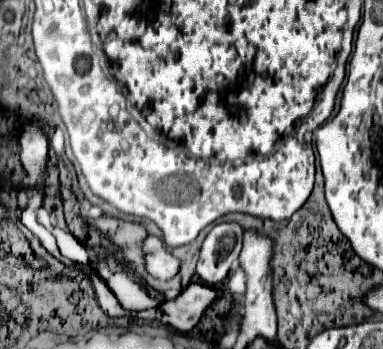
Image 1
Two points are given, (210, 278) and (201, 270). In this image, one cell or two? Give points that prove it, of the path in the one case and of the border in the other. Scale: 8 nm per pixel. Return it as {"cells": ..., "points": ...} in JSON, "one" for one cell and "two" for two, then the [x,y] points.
{"cells":"one","points":[[206,274]]}

